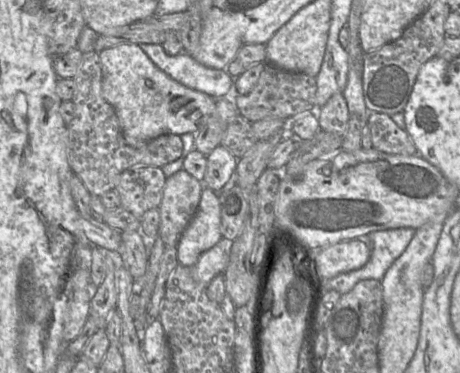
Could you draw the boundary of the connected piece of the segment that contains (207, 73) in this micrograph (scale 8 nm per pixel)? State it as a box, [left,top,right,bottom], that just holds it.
[139,44,234,98]

